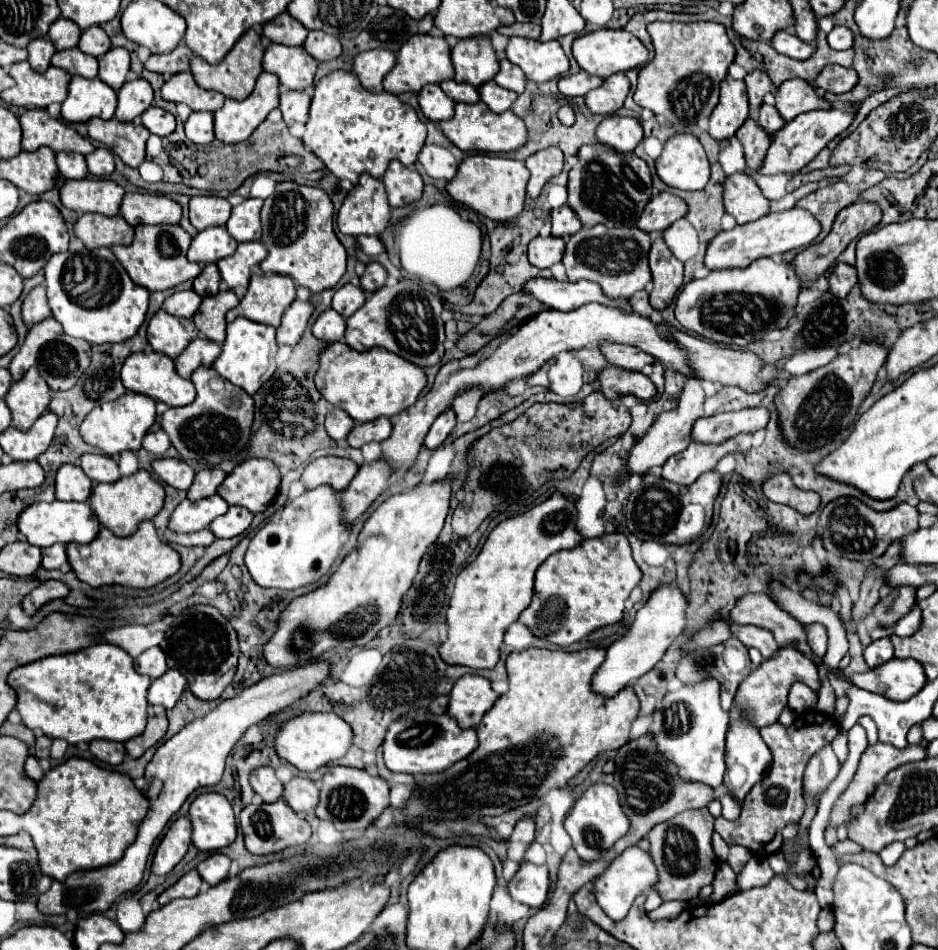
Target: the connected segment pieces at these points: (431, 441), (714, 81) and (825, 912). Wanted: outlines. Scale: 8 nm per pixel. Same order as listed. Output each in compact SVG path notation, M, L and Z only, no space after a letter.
M446 409L446 411L440 413L440 415L436 417L436 421L432 423L432 427L430 427L428 435L426 435L424 445L426 445L428 449L438 449L438 447L448 439L448 435L450 435L452 429L454 429L454 425L456 425L456 415L454 415L452 409Z
M650 23L648 33L654 43L654 59L642 67L634 101L652 109L672 125L690 125L700 117L710 117L718 105L720 83L736 57L736 49L720 23Z
M826 907L826 909L822 909L820 911L820 915L818 915L818 929L820 931L832 931L832 925L834 925L834 917L832 917L832 911Z

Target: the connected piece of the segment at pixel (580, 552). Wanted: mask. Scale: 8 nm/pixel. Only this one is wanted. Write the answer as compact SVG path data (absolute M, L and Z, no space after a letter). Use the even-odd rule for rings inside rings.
M622 533L586 539L574 549L554 553L540 565L536 571L532 603L518 621L526 625L532 635L568 647L604 625L620 623L624 603L640 577L642 571L634 563L628 539ZM592 599L598 599L596 609L592 609Z

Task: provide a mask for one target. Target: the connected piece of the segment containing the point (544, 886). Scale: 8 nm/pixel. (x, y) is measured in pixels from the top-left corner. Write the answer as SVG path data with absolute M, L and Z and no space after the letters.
M524 861L516 875L508 883L512 899L540 909L548 897L548 869L546 865L534 865Z

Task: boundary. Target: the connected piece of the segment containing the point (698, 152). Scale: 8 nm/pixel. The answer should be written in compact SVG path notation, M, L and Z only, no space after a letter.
M674 135L664 143L662 155L656 159L656 173L668 187L698 191L710 179L710 163L694 135Z

